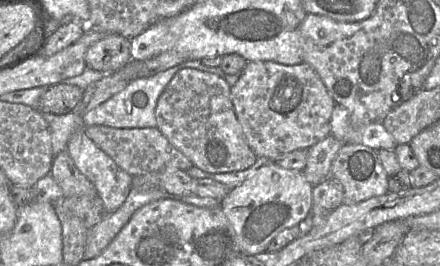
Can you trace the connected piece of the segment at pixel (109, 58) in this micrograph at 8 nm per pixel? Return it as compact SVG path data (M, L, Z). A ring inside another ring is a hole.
M106 34L87 49L86 66L103 73L117 71L130 61L130 50L130 39L117 34Z

